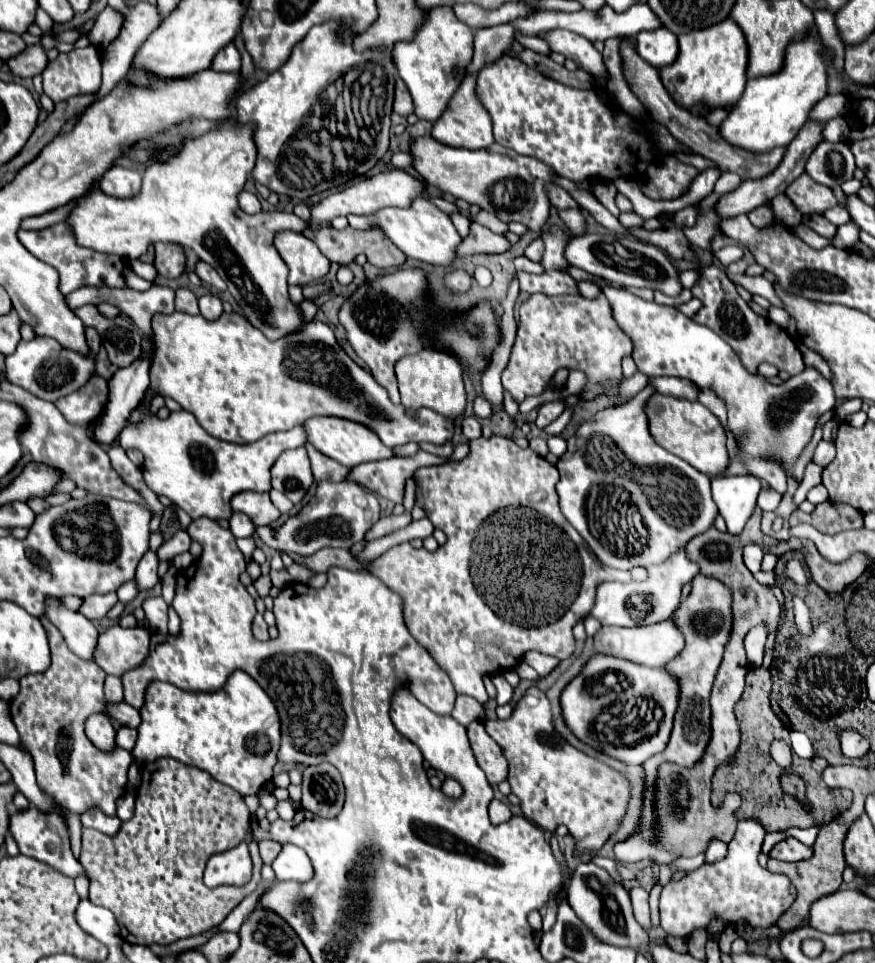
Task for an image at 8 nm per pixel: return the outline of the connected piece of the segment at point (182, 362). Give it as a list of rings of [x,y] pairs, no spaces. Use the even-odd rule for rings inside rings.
[[[174,311],[174,315],[158,313],[152,319],[156,355],[152,363],[152,381],[160,385],[160,395],[172,397],[182,409],[192,411],[198,423],[214,437],[230,443],[248,445],[274,431],[286,431],[302,425],[310,417],[340,417],[356,421],[372,429],[380,441],[394,449],[404,443],[438,443],[452,439],[452,419],[442,417],[432,409],[406,409],[394,405],[388,399],[386,389],[362,367],[358,367],[346,351],[338,345],[334,331],[322,321],[304,323],[298,331],[284,335],[282,339],[270,341],[256,327],[248,325],[242,315],[222,313],[216,321],[206,321],[202,315],[186,315]],[[330,395],[344,403],[344,409],[330,409]]]

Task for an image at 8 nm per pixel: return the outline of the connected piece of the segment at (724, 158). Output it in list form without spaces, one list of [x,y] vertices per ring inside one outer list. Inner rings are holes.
[[[624,41],[622,43],[622,49],[620,49],[620,55],[622,55],[622,65],[624,65],[624,77],[626,81],[630,83],[632,91],[636,93],[636,97],[642,101],[644,109],[648,111],[648,115],[658,121],[660,125],[668,127],[668,131],[684,145],[688,145],[696,155],[702,155],[706,159],[712,159],[714,163],[718,163],[718,167],[722,171],[734,171],[738,173],[742,179],[760,179],[760,177],[766,177],[768,173],[772,173],[776,169],[776,165],[782,161],[784,157],[784,147],[776,147],[768,153],[746,153],[744,149],[740,147],[734,147],[730,145],[728,141],[724,141],[718,133],[718,127],[710,125],[706,119],[702,117],[696,117],[692,113],[688,113],[686,109],[682,109],[680,105],[676,105],[676,101],[670,97],[670,93],[664,89],[662,81],[660,81],[660,73],[656,67],[648,65],[638,53],[636,49]]]

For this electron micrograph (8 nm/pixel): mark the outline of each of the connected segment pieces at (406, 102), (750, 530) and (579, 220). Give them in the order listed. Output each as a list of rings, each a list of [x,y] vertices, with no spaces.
[[[396,79],[396,97],[394,97],[394,113],[408,117],[410,113],[414,113],[414,105],[412,105],[412,97],[408,93],[408,87],[404,85],[402,79]]]
[[[756,506],[752,516],[745,525],[745,545],[747,544],[759,544],[764,549],[764,543],[768,543],[768,546],[774,543],[782,545],[782,543],[789,543],[786,541],[777,542],[773,539],[768,539],[769,537],[764,535],[760,530],[760,517],[762,517],[763,511]]]
[[[568,209],[568,211],[558,211],[560,219],[570,227],[572,235],[584,235],[586,233],[586,223],[584,223],[584,217],[582,217],[582,211],[580,209]]]

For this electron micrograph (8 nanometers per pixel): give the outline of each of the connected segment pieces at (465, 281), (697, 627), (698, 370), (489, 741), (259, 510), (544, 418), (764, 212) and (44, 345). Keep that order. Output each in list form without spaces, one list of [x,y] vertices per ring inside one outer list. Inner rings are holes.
[[[452,269],[450,273],[444,275],[444,285],[452,291],[452,293],[464,293],[470,289],[472,285],[472,277],[470,273],[462,271],[462,269]]]
[[[696,575],[692,579],[692,591],[686,601],[680,603],[680,609],[672,615],[676,621],[680,621],[680,627],[684,629],[686,647],[678,653],[676,659],[668,663],[668,669],[680,677],[680,709],[676,711],[676,721],[672,729],[670,743],[664,753],[658,753],[650,757],[642,767],[646,771],[646,785],[654,787],[656,773],[662,763],[676,763],[680,767],[694,767],[702,761],[704,751],[710,743],[710,691],[714,685],[716,671],[722,663],[724,647],[730,641],[732,635],[732,591],[728,585],[724,585],[718,579],[710,579],[706,575]]]
[[[604,287],[614,317],[624,333],[634,343],[632,359],[638,369],[648,377],[680,377],[688,379],[700,389],[712,389],[728,405],[728,425],[740,443],[786,443],[786,467],[790,467],[804,445],[810,441],[816,421],[822,413],[836,405],[832,383],[828,383],[814,369],[790,377],[784,385],[770,385],[764,377],[750,375],[740,365],[732,347],[722,341],[712,329],[698,325],[690,317],[684,317],[674,307],[648,303],[632,295],[624,287]]]
[[[482,721],[468,725],[468,739],[480,769],[486,773],[490,785],[498,785],[508,777],[508,763],[500,745],[486,733]]]
[[[238,493],[238,497],[232,499],[232,509],[248,515],[256,527],[280,519],[280,511],[274,507],[268,493]]]
[[[556,401],[556,403],[544,403],[538,409],[538,429],[544,429],[546,425],[550,425],[564,409],[564,401]]]
[[[758,207],[752,211],[752,225],[756,227],[766,227],[774,221],[774,215],[772,215],[772,209],[768,207]]]
[[[36,337],[36,341],[20,341],[16,351],[6,357],[6,377],[10,383],[30,391],[32,395],[54,403],[60,397],[74,393],[74,389],[78,391],[94,375],[96,355],[98,349],[92,349],[88,355],[82,355],[78,351],[64,349],[52,337]]]

